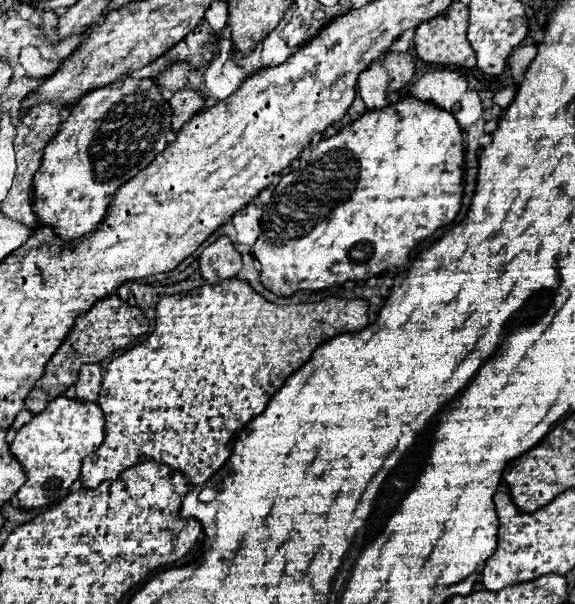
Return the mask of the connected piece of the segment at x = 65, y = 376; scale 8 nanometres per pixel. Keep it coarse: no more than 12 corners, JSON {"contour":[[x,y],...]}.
{"contour":[[116,294],[76,318],[30,390],[40,414],[102,362],[148,332],[140,308]]}

